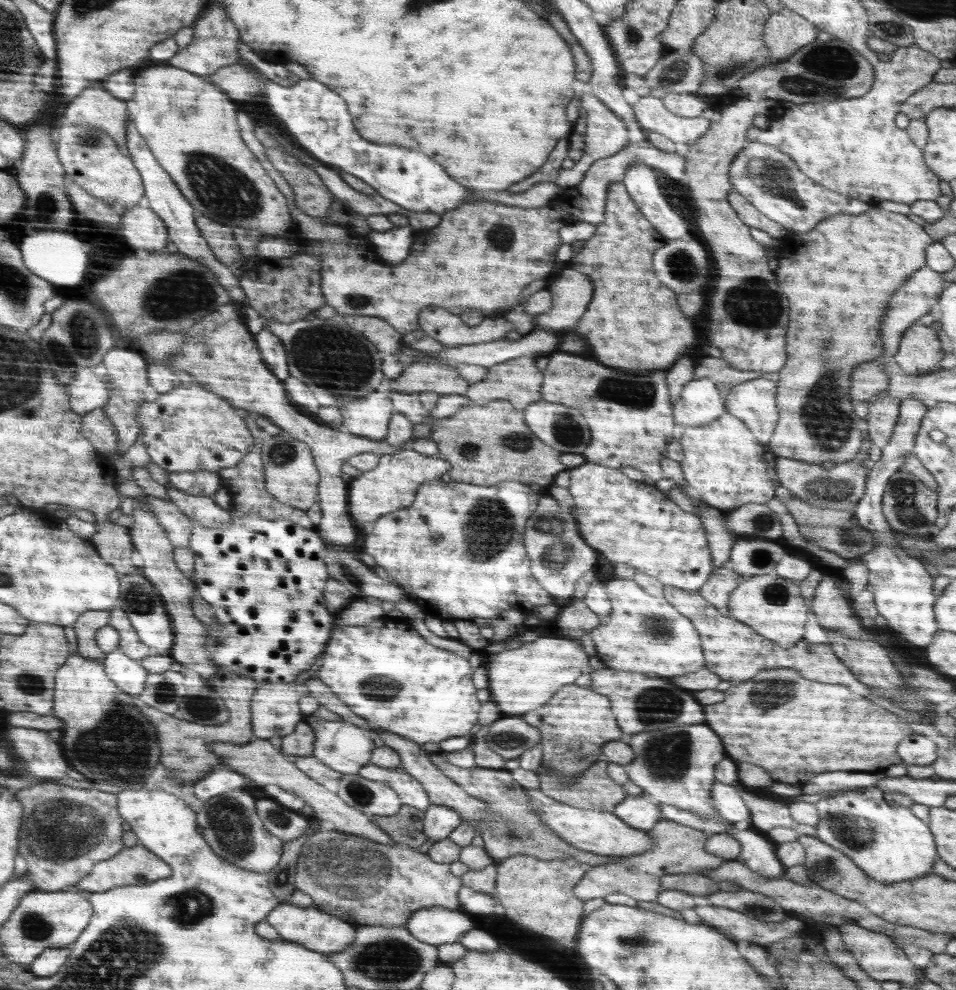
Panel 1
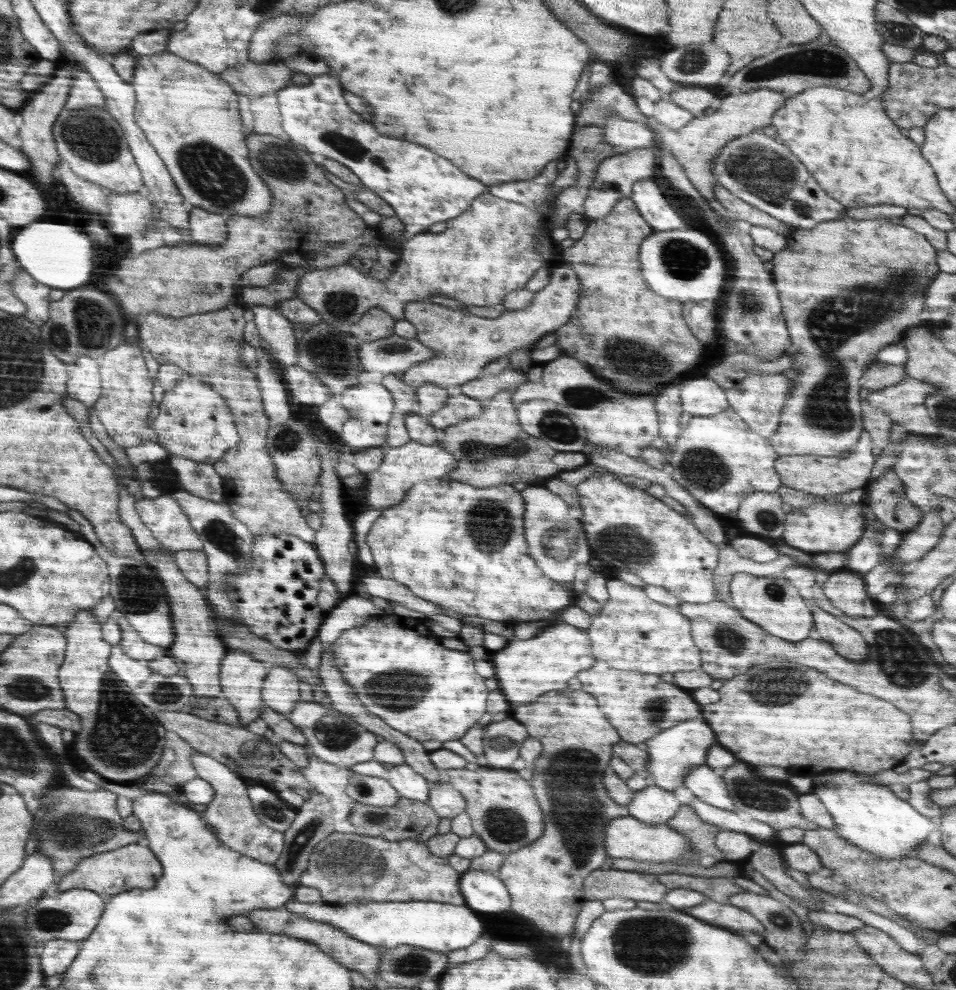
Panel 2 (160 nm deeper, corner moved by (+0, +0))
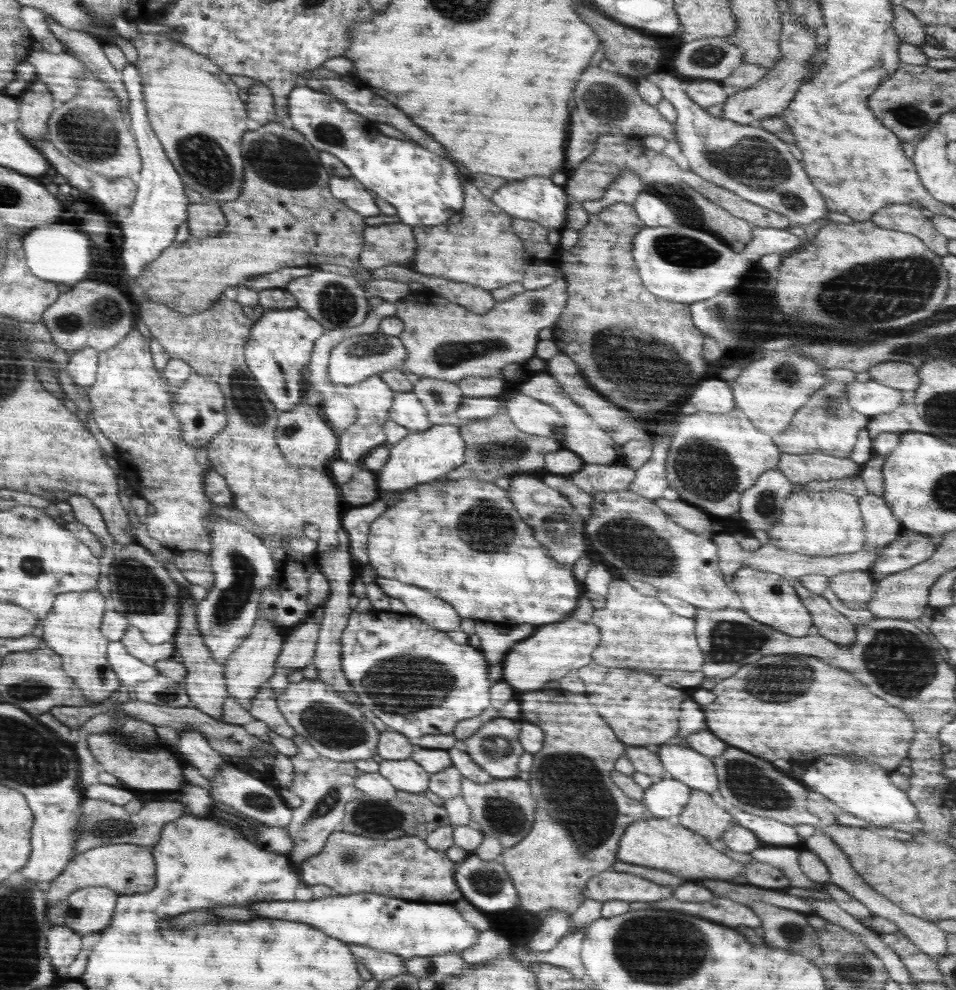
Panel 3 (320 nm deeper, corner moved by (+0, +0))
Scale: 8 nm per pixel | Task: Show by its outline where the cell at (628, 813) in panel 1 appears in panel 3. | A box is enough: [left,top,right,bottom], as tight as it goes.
[641,778,691,821]

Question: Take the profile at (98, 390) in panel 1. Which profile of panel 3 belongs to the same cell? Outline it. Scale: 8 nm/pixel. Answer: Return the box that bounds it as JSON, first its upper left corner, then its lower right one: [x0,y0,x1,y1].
[66,347,99,390]

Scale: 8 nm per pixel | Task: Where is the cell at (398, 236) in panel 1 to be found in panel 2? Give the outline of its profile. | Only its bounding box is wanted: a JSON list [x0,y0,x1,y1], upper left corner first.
[276,73,488,255]

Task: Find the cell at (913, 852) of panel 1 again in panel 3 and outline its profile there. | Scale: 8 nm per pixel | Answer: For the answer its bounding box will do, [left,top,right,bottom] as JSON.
[802,756,918,826]

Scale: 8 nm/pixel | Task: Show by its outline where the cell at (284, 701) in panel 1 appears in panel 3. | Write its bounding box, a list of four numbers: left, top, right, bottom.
[266,614,321,696]

